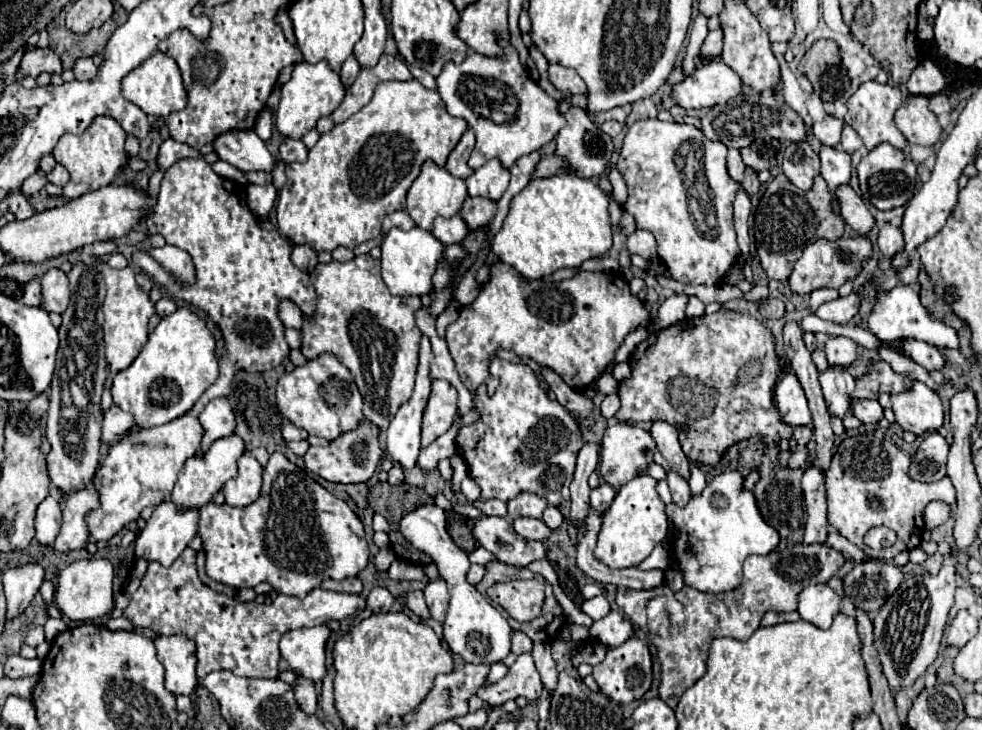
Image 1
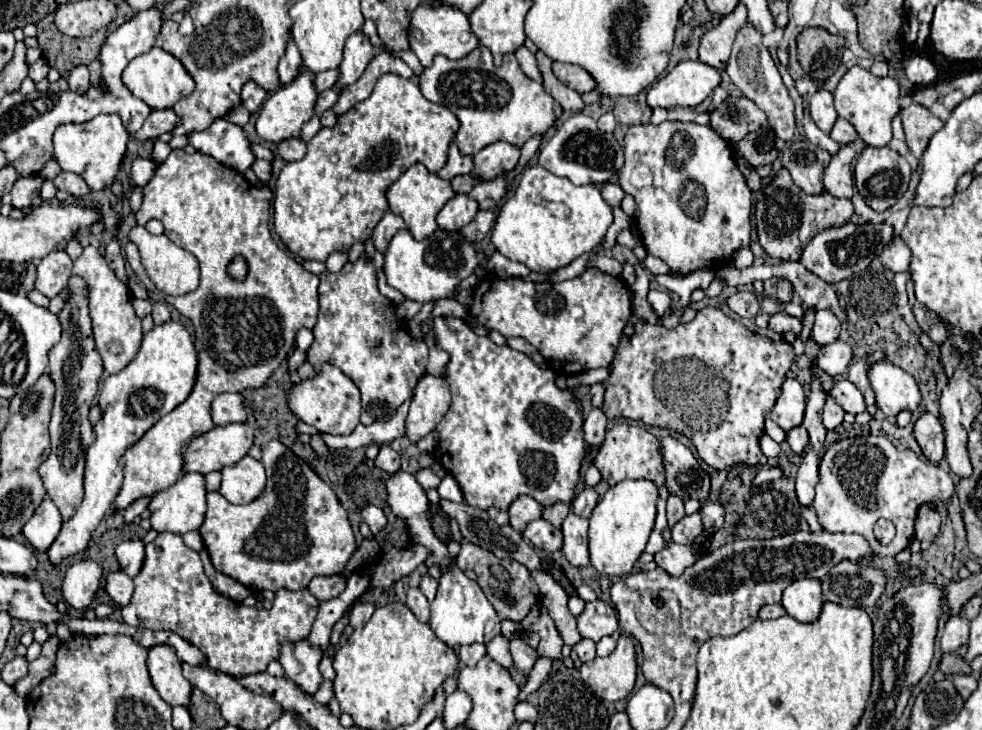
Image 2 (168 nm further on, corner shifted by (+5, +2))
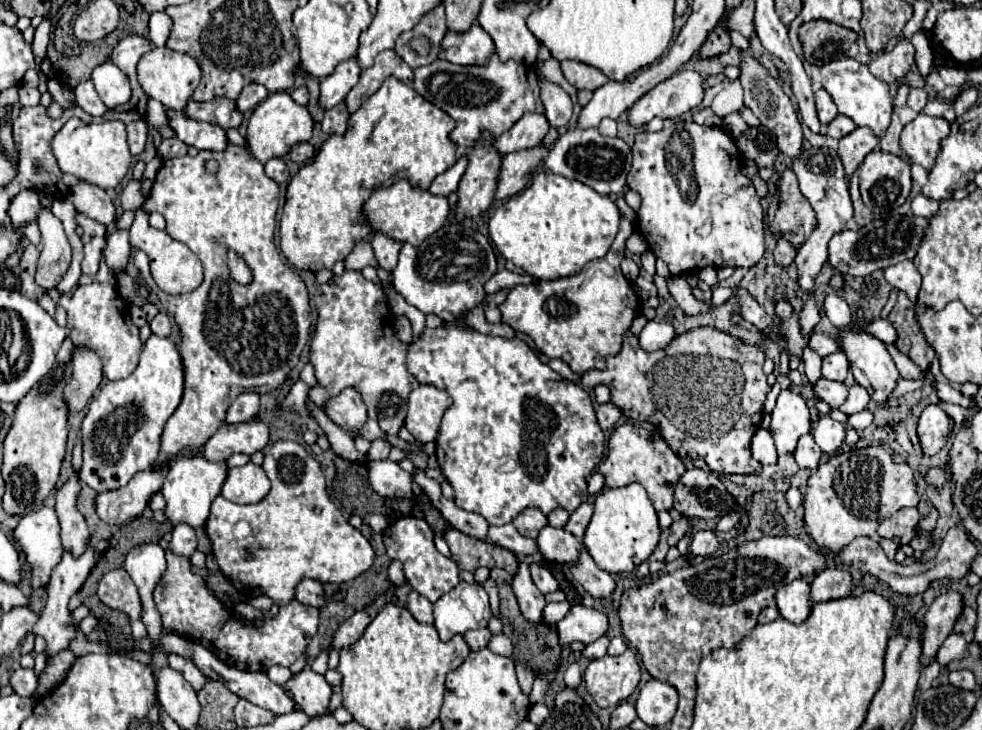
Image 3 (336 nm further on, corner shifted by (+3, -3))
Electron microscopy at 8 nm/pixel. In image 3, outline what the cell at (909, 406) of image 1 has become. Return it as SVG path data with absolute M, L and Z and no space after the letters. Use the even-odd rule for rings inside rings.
M838 329L836 333L836 339L840 341L840 349L846 353L848 361L850 361L850 371L856 379L858 385L866 387L870 399L874 399L878 405L884 405L886 403L886 397L894 391L896 387L896 381L900 377L886 345L874 337L872 333L866 333L866 331L854 331L854 329Z

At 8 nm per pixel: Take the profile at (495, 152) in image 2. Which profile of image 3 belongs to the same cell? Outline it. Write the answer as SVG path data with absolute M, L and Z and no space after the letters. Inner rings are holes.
M524 113L524 117L520 117L520 121L516 121L512 129L508 129L508 133L502 133L496 139L496 149L506 155L512 151L534 147L546 137L548 129L550 125L544 113Z

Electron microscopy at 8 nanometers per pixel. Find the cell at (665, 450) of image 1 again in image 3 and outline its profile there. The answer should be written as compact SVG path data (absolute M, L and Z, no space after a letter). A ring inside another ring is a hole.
M688 467L676 485L674 509L686 517L716 519L738 509L738 503L714 473Z

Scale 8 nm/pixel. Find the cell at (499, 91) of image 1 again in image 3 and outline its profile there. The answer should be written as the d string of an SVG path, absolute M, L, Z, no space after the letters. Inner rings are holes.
M498 55L490 57L490 63L484 67L464 67L444 59L436 59L430 65L414 69L412 87L424 99L446 111L454 121L456 129L450 133L450 139L456 145L472 147L484 129L492 131L496 137L508 131L526 111L544 113L540 101L538 75L534 67L520 65L512 59L500 61Z

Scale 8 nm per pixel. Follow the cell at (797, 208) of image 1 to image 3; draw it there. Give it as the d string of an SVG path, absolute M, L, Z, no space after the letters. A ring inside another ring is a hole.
M786 169L768 209L768 229L776 237L786 237L794 247L800 247L810 237L814 225L816 215L808 199L800 193L794 171Z

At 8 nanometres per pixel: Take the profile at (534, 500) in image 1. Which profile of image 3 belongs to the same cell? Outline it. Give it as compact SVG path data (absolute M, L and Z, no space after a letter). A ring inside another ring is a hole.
M524 509L522 513L518 513L518 517L512 521L512 525L526 537L536 539L538 531L548 525L546 515L540 509Z

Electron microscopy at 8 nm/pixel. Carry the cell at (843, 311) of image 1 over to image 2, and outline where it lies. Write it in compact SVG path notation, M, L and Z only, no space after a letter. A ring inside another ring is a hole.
M816 310L816 322L812 330L812 338L818 344L830 344L840 334L840 320L832 310Z

